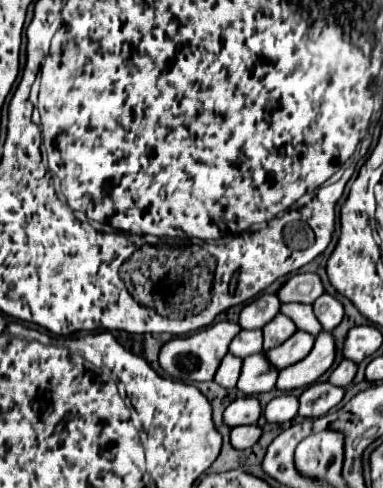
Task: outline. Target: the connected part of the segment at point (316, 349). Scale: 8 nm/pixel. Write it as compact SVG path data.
M323 331L317 335L317 341L313 345L313 351L299 363L285 367L279 371L277 389L291 391L299 387L313 385L335 361L335 337L329 331Z

